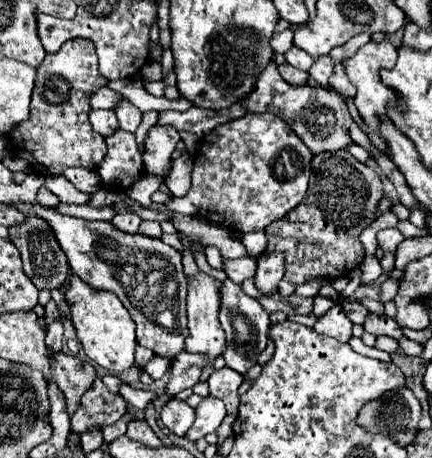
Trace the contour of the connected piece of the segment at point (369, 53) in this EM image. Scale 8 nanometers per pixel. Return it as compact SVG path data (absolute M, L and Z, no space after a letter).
M385 39L381 43L373 43L369 41L367 45L363 45L351 59L345 59L345 67L349 73L349 79L353 81L353 85L357 85L357 95L355 95L355 105L359 109L361 119L365 121L365 125L375 131L377 135L381 135L381 115L389 113L389 103L397 103L399 101L399 93L393 91L391 87L387 87L381 81L381 69L393 69L397 61L397 49Z

